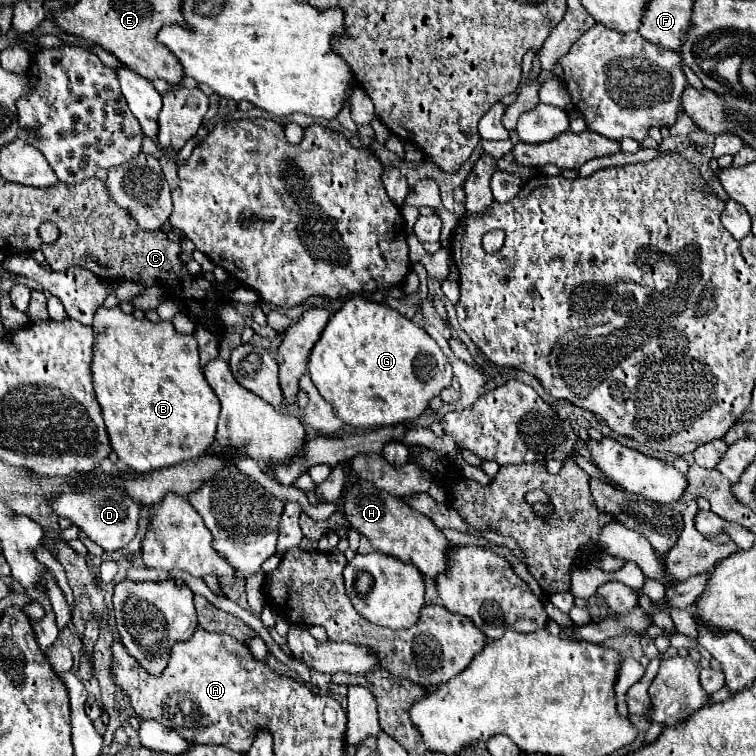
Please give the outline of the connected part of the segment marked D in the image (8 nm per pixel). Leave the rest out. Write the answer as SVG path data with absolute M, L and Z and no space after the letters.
M67 489L51 501L53 511L59 517L69 517L73 525L89 535L97 545L101 545L107 553L125 549L137 533L139 523L139 505L123 493L115 493L115 489L91 489L91 493L75 493L75 489Z

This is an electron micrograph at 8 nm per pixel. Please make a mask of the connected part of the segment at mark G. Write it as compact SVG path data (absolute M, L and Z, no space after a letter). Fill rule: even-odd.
M363 297L347 299L345 305L331 315L321 339L315 343L309 355L309 373L321 397L331 403L335 415L353 427L389 427L415 421L429 407L429 401L439 397L443 387L451 387L453 379L451 363L447 361L445 365L445 353L423 327L389 305L381 305Z

